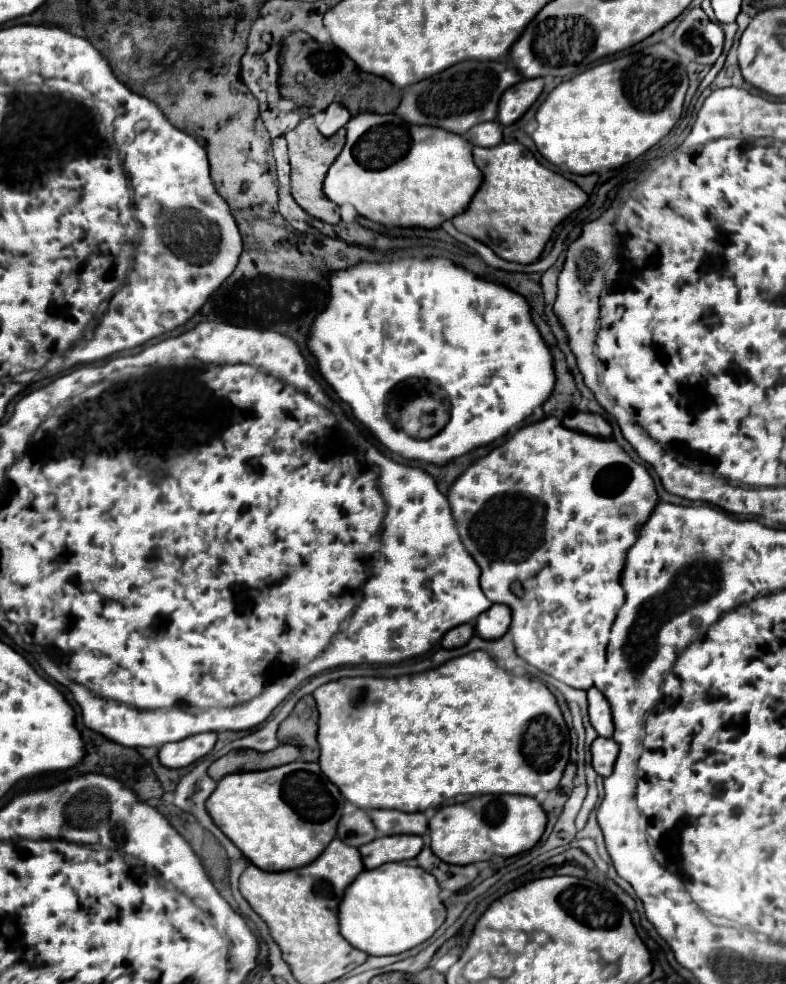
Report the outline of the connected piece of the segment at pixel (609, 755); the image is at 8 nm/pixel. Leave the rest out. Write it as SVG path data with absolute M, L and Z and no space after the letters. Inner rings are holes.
M595 738L595 742L591 744L591 754L593 754L593 770L607 778L613 772L617 754L619 754L619 744L611 738Z

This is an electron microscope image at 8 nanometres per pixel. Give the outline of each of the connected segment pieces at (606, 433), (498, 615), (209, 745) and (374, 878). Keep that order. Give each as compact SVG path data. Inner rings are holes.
M575 412L563 418L563 424L571 430L579 430L591 436L601 436L601 438L609 438L611 436L611 424L601 416L601 414L593 414L593 412Z
M493 604L487 612L477 618L475 630L483 640L497 640L501 638L511 624L511 610L505 604Z
M205 732L205 734L189 736L179 742L165 744L159 750L159 762L167 768L185 768L185 766L193 764L195 760L203 758L205 754L209 754L213 750L215 742L217 742L217 734Z
M389 862L375 870L363 870L347 888L339 908L339 926L343 938L357 950L373 956L401 954L429 940L445 922L445 904L439 898L437 880L423 868L403 862Z

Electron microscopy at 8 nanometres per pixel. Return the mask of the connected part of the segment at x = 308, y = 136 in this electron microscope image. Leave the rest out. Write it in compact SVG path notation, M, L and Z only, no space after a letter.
M307 116L285 138L287 138L287 146L289 146L289 160L291 160L291 194L293 194L295 202L313 218L327 222L327 224L337 224L339 208L331 200L327 200L327 196L323 194L323 178L325 178L329 166L333 164L333 160L341 154L341 150L345 146L345 128L339 130L335 136L325 138L317 130L313 116Z

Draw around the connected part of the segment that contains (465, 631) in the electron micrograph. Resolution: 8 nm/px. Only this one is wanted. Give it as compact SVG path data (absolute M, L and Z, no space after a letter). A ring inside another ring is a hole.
M471 624L455 626L453 630L449 630L449 632L443 636L441 646L443 646L443 648L447 648L447 650L451 650L451 648L459 648L459 646L465 646L465 644L471 640L473 632L475 632L475 630L473 630L473 626L471 626Z

